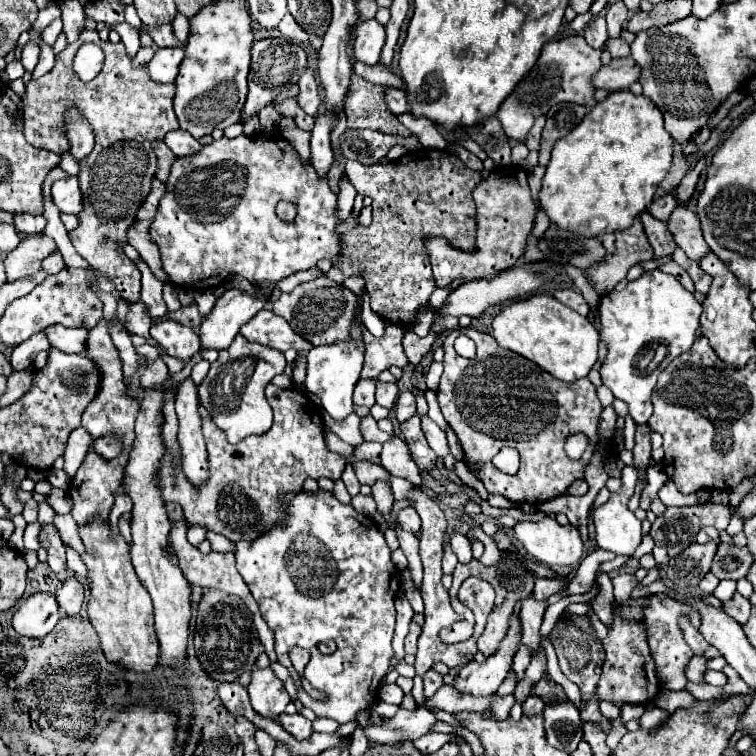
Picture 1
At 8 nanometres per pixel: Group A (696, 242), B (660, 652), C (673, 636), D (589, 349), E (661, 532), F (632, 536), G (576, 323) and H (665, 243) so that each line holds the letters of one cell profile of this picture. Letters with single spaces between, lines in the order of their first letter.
A
B C
D G
E
F
H

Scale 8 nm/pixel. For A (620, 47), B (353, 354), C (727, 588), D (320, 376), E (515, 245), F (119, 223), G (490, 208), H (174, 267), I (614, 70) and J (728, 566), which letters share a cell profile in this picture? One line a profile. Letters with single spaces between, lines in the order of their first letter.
A
B D
C
E G
F
H
I
J

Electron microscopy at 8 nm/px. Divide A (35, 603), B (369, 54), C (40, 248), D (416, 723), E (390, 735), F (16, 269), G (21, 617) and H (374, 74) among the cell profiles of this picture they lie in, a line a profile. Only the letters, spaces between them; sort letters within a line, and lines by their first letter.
A G
B
C F
D E
H

